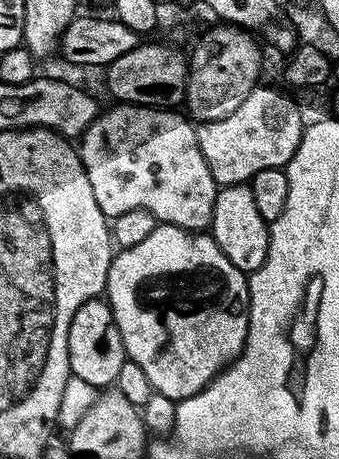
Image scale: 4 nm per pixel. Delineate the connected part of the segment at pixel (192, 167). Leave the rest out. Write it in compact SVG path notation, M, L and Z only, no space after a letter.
M112 105L116 106L97 113L96 119L84 129L78 142L78 153L86 168L86 176L90 176L90 188L94 188L98 208L102 208L110 220L122 212L146 208L148 212L154 212L157 223L193 232L207 231L212 224L218 187L206 164L206 156L202 156L202 148L198 148L196 126L183 113L176 114L180 112L172 108Z

